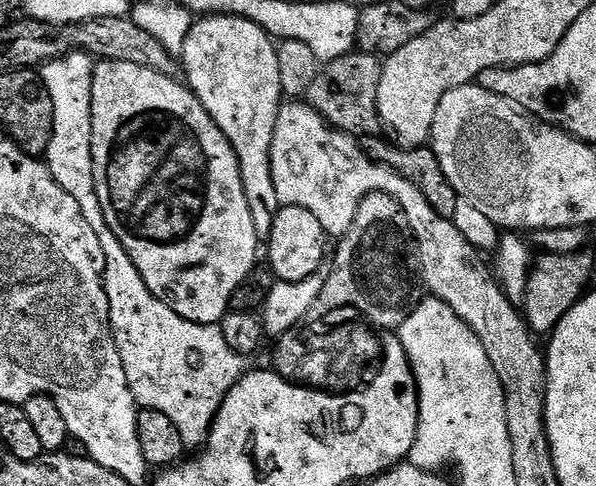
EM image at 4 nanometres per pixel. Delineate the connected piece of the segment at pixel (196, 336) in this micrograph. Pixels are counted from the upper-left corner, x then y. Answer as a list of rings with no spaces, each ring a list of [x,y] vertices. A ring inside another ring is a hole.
[[[71,51],[69,55],[62,55],[59,59],[51,59],[49,63],[43,64],[42,78],[46,89],[50,93],[50,101],[54,101],[54,133],[50,137],[50,145],[46,152],[46,162],[50,173],[54,177],[54,181],[58,181],[58,185],[62,185],[62,189],[66,189],[66,193],[70,193],[70,197],[74,197],[74,201],[78,201],[78,209],[82,209],[82,217],[86,217],[86,221],[90,221],[90,229],[94,229],[94,233],[102,245],[102,253],[104,254],[104,288],[106,289],[106,297],[110,301],[112,336],[118,345],[118,353],[122,357],[122,365],[126,369],[126,381],[128,382],[129,389],[132,391],[132,395],[136,398],[136,402],[141,408],[157,411],[158,413],[166,413],[166,417],[170,417],[170,421],[174,421],[174,425],[178,425],[178,433],[182,433],[182,441],[185,448],[192,449],[192,447],[196,447],[195,449],[200,449],[208,441],[208,430],[212,428],[212,422],[216,420],[216,414],[222,405],[222,401],[230,393],[232,386],[246,373],[246,366],[244,367],[246,359],[245,356],[234,353],[234,349],[230,349],[230,345],[226,345],[226,337],[222,337],[219,326],[202,325],[201,323],[186,321],[182,317],[178,317],[178,313],[174,313],[174,309],[170,309],[161,299],[154,297],[154,293],[150,293],[146,281],[142,281],[134,261],[130,261],[126,249],[120,244],[118,237],[114,237],[110,225],[106,225],[106,217],[102,213],[102,204],[98,201],[98,189],[94,185],[94,161],[92,160],[92,74],[95,68],[96,63],[93,56],[89,55],[86,51]]]

